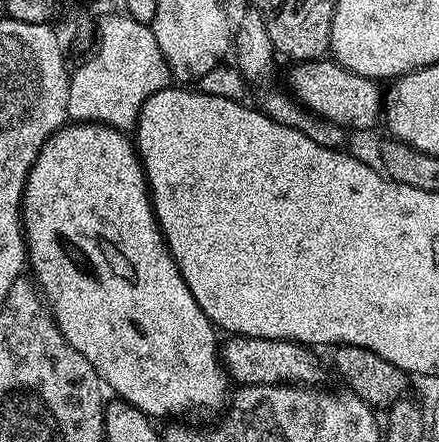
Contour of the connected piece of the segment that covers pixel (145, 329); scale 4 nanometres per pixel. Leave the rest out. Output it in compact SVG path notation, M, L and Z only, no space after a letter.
M68 122L62 128L56 130L41 146L37 158L27 175L27 188L23 192L21 205L23 217L23 234L27 238L27 259L30 271L37 281L37 287L47 305L51 309L51 315L55 318L55 324L61 330L61 334L99 372L99 379L108 389L116 393L118 399L131 403L150 418L157 416L171 416L167 418L179 418L182 412L215 412L228 403L229 377L221 359L221 344L215 335L217 329L197 306L185 278L179 273L179 263L171 257L171 251L163 237L155 217L155 207L151 204L151 194L147 187L147 175L143 172L143 163L139 160L139 153L133 143L132 137L126 131L119 131L102 123Z

